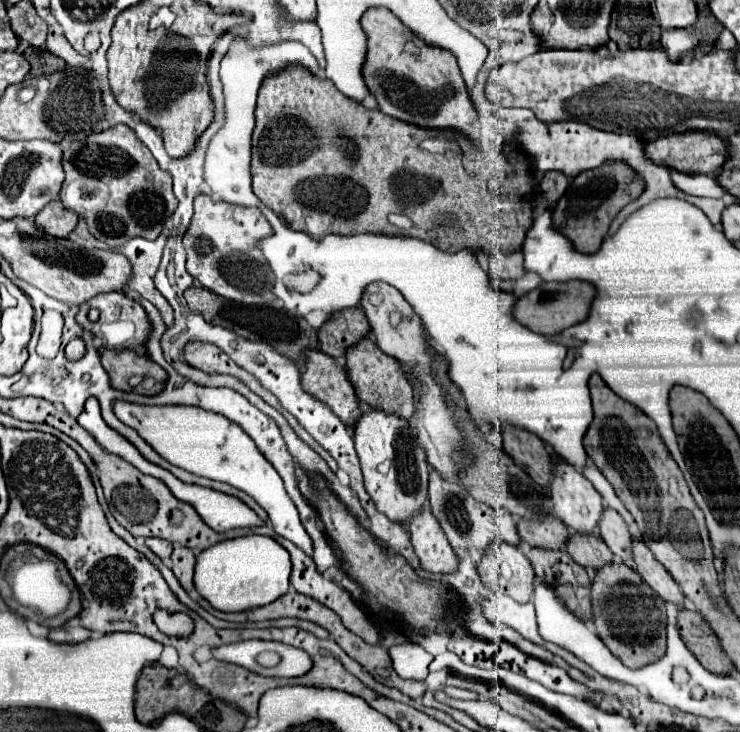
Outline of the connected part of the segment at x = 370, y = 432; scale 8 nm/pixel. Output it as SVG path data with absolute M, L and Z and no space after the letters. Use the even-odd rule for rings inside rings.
M377 407L365 411L353 427L353 439L357 455L361 459L365 489L377 509L399 523L411 519L427 501L429 467L417 435L409 433L409 429L411 423L407 419L395 413L385 413Z

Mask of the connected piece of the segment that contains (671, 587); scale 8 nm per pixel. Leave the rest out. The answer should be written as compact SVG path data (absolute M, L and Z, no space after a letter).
M633 537L633 561L635 561L637 573L645 579L645 583L649 587L653 587L653 591L657 591L659 597L675 603L677 607L683 607L685 597L683 597L679 585L673 581L673 577L667 573L667 569L655 559L651 549L645 547L645 543L641 539L635 539L635 537Z

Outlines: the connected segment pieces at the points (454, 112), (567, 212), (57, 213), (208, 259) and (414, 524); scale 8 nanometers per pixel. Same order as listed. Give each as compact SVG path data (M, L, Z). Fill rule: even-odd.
M387 7L367 9L361 17L361 27L367 35L363 79L383 113L419 127L453 127L469 135L473 141L479 139L477 111L461 77L457 57L451 51L427 45L423 39L413 37L413 33Z
M623 159L605 161L603 165L573 177L569 189L553 209L553 225L575 243L577 251L595 253L601 247L615 215L627 203L635 201L643 191L645 191L643 177L639 177L637 171L629 167L627 161Z
M57 199L53 203L49 203L45 209L41 209L35 217L35 223L47 231L49 235L57 235L57 237L67 237L69 233L73 233L73 229L79 223L79 217L73 215L73 211L67 211L63 207L63 203Z
M209 195L195 199L195 215L183 235L183 249L187 251L187 271L201 285L229 301L259 305L271 301L273 295L273 271L265 263L261 251L257 251L257 239L271 235L269 221L257 207L229 205L213 201Z
M423 507L407 525L411 543L415 547L417 557L421 559L421 567L433 573L449 573L457 567L457 557L453 553L451 543L447 541L441 525L433 517L431 509Z

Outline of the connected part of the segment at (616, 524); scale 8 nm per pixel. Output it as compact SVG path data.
M603 509L599 521L599 535L619 559L627 559L631 555L631 533L627 529L627 523L615 509Z

